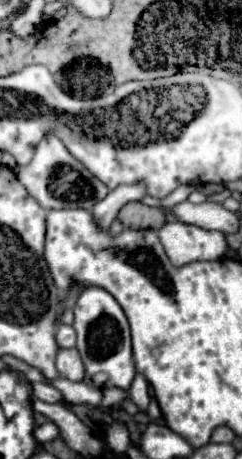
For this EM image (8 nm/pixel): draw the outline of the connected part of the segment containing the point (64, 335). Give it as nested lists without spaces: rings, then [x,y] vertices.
[[[60,325],[56,331],[56,343],[58,347],[74,347],[76,345],[76,335],[74,329],[70,325]]]

